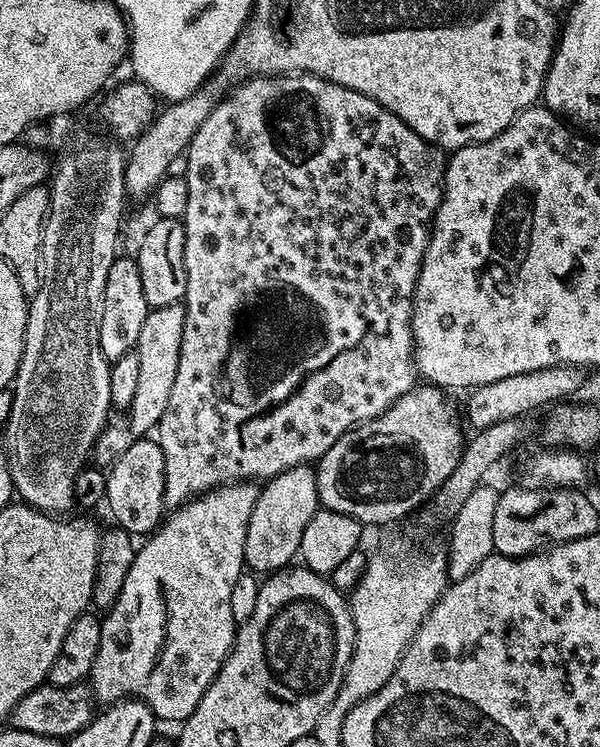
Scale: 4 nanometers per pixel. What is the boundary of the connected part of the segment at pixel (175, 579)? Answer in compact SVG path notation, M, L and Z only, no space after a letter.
M229 482L219 488L211 488L204 495L197 496L195 500L175 509L136 549L134 566L138 570L134 570L134 580L140 568L152 578L160 576L170 606L168 652L164 652L160 668L156 670L156 674L152 674L144 690L148 696L150 710L161 721L182 722L187 716L194 714L202 694L206 694L210 682L224 665L232 643L236 640L238 625L234 622L234 613L230 610L230 593L234 582L238 582L246 568L243 548L246 546L246 532L250 516L254 512L257 491L257 485L252 482Z

